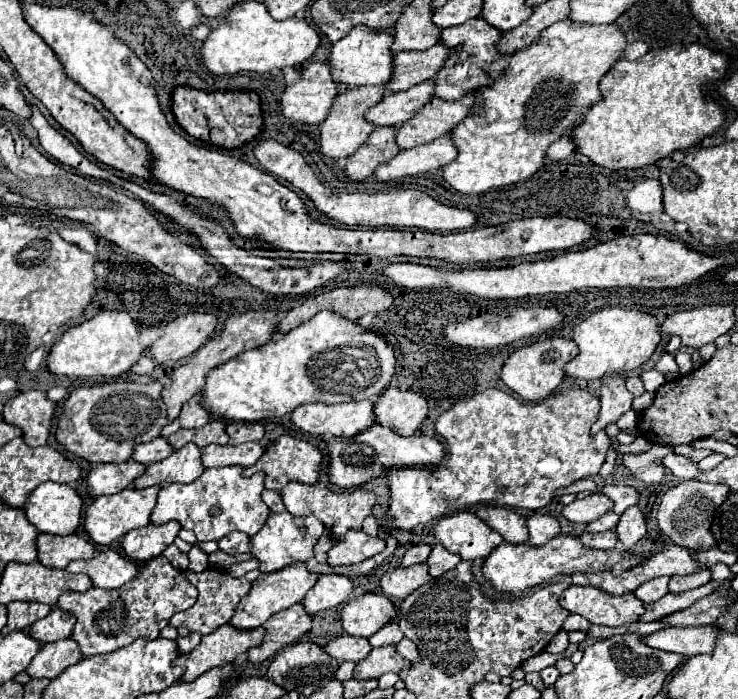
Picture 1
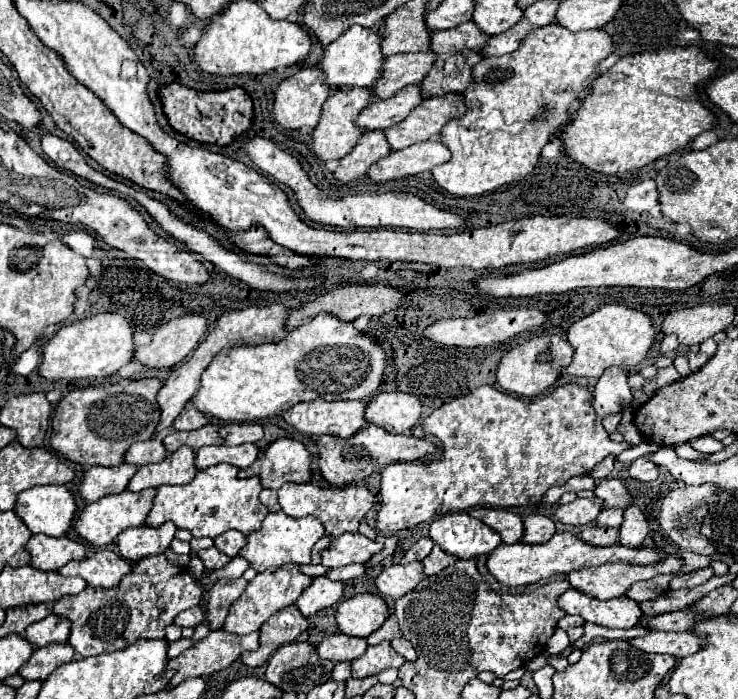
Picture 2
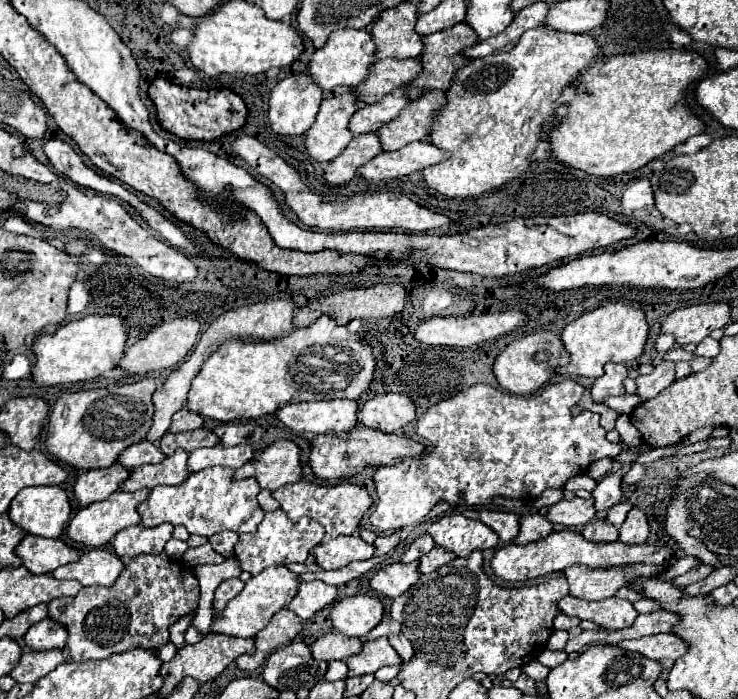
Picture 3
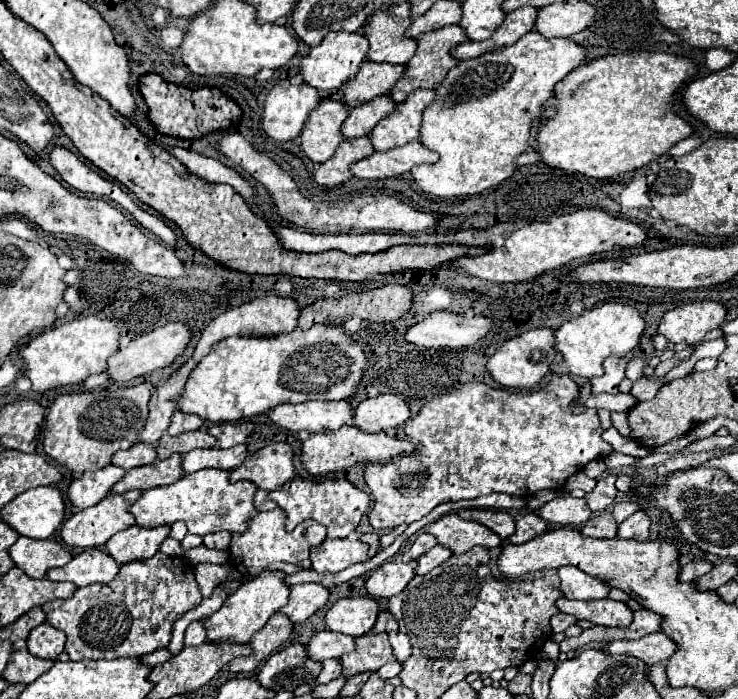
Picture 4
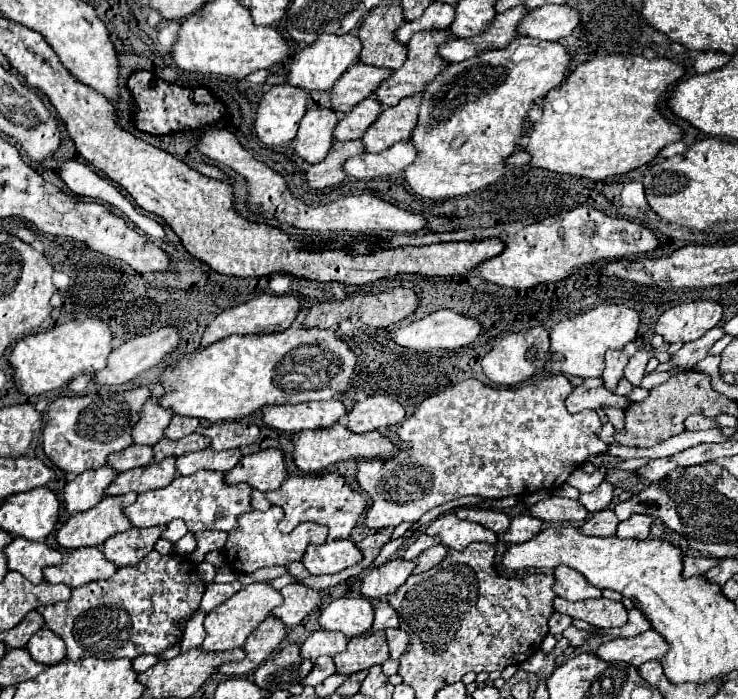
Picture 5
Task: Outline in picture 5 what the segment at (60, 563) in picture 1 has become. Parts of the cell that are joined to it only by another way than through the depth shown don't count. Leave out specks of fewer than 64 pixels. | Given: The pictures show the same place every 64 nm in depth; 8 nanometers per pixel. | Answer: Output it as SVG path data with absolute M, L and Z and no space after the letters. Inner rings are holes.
M14 538L6 548L8 570L16 570L26 576L32 584L42 582L42 570L62 562L62 554L44 542L30 542L26 538Z

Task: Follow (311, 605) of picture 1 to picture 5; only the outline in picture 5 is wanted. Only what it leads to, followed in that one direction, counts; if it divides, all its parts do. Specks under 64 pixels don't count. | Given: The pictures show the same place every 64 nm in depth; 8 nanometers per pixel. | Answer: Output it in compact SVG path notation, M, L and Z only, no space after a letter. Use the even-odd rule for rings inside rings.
M288 584L286 588L280 590L280 594L284 596L284 602L280 606L276 606L270 612L270 616L284 622L284 626L288 626L288 628L300 624L304 620L304 616L308 612L312 612L314 608L318 608L318 604L320 604L320 594L302 584Z

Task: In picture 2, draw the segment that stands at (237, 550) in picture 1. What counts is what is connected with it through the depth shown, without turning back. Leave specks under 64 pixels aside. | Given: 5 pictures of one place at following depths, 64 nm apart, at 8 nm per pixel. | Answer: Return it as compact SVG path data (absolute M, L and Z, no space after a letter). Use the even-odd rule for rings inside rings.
M228 530L228 532L214 538L214 546L220 552L224 552L228 558L236 558L244 544L246 544L246 536L240 534L238 530Z

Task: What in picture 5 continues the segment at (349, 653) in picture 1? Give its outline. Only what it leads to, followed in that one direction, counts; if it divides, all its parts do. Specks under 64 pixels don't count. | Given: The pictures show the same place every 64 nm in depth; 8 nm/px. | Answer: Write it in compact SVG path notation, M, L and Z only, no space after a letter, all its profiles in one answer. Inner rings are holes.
M318 630L312 632L302 644L300 644L300 656L308 656L310 660L316 660L318 656L334 656L338 652L344 652L348 644L348 638L340 632L328 632L328 630Z

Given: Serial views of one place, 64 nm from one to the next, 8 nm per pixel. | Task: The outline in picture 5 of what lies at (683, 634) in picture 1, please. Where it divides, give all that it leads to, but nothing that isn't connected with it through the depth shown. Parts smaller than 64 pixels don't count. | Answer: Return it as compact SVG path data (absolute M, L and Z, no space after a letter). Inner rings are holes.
M646 630L632 638L614 638L598 646L596 656L604 662L622 660L632 666L640 666L648 660L662 660L668 652L668 644L654 632Z

